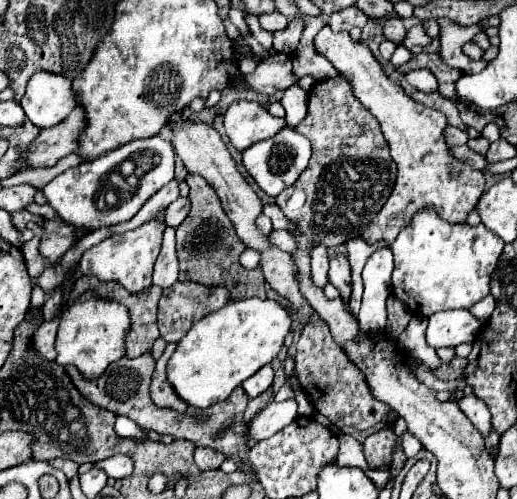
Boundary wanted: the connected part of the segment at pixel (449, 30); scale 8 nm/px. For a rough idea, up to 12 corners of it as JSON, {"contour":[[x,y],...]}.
{"contour":[[447,20],[441,26],[441,58],[469,72],[479,72],[487,64],[473,62],[461,50],[475,34],[487,26],[457,28]]}

